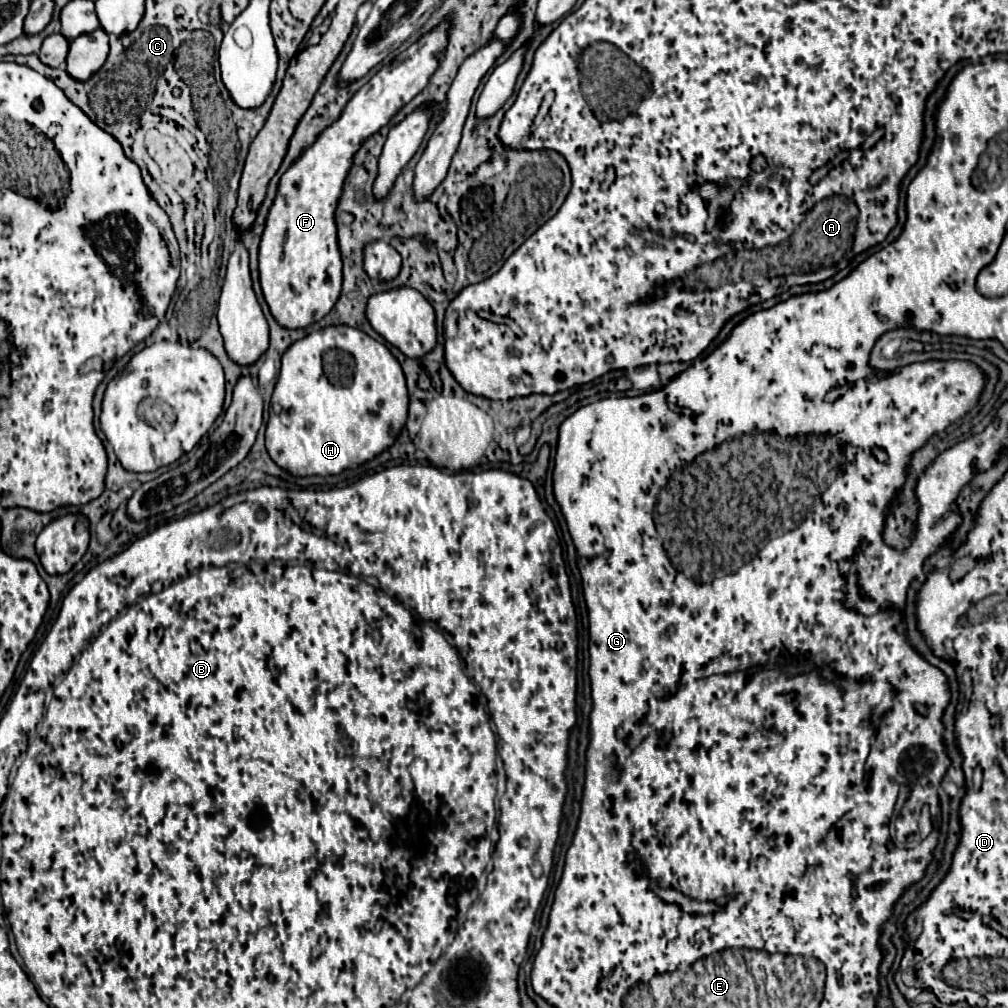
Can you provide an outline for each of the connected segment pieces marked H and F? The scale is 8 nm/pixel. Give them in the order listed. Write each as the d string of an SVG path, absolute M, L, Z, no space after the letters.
M331 325L285 351L271 401L281 405L281 413L271 412L267 422L269 457L295 477L325 477L355 469L389 449L405 426L410 398L403 369L383 343L359 329Z
M441 21L441 25L433 27L429 33L421 35L417 43L413 43L409 49L401 51L393 61L383 65L371 79L365 83L347 103L341 117L325 129L317 141L291 165L291 169L285 171L279 183L277 197L273 201L273 207L267 217L265 233L261 237L259 245L259 277L261 277L261 289L265 295L265 301L271 309L271 315L275 321L285 329L303 329L315 321L321 321L337 303L341 293L341 255L337 247L337 227L335 227L335 207L343 189L343 181L351 169L353 153L359 149L359 145L373 133L377 133L383 125L389 123L389 119L405 105L409 103L417 93L425 89L431 75L439 67L439 55L447 49L447 35L449 35L449 21Z

